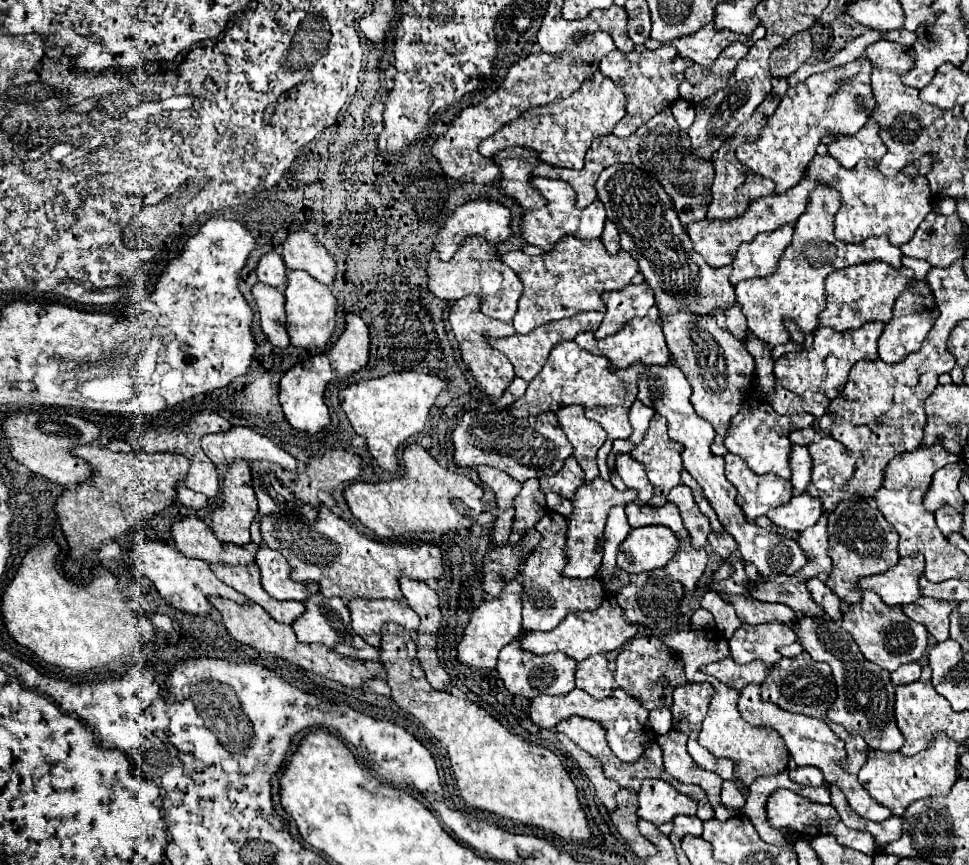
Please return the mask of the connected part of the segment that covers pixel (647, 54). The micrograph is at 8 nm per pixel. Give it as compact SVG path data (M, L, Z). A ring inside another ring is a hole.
M662 44L656 50L644 50L644 52L634 50L630 54L614 50L608 56L604 56L604 60L600 62L600 72L612 82L616 82L626 94L626 116L616 124L614 136L618 138L630 136L632 132L636 132L640 124L648 122L656 112L660 112L660 108L670 106L674 100L678 100L680 98L678 86L684 80L684 70L690 66L692 60L684 60L682 56L678 56L676 48L670 44Z

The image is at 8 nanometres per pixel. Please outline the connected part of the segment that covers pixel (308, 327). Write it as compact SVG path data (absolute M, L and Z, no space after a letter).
M296 270L288 272L284 296L286 296L286 330L292 346L306 350L318 350L328 346L336 330L336 312L338 312L338 300L330 292L330 288L320 284L308 272Z

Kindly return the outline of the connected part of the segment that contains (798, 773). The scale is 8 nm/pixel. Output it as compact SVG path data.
M804 766L804 768L792 770L790 780L804 784L804 786L822 786L824 784L824 776L822 776L820 768L814 768L814 766Z

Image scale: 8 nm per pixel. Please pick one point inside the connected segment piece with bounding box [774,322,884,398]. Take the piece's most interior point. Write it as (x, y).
(824, 369)

